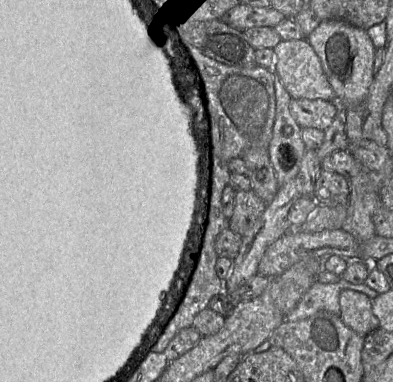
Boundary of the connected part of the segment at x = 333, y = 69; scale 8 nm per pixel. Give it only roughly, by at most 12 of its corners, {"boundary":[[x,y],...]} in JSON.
{"boundary":[[321,21],[308,35],[339,104],[374,81],[367,31]]}

